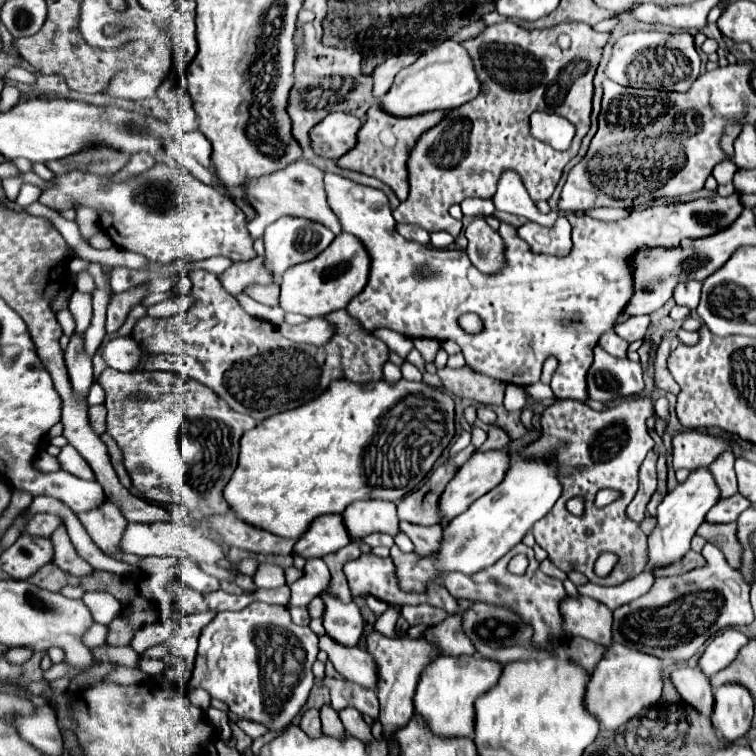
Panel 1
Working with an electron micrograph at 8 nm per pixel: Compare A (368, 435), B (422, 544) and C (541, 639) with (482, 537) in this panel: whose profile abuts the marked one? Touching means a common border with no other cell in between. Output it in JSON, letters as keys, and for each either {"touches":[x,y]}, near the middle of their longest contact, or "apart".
{"A":"apart","B":{"touches":[435,553]},"C":{"touches":[482,568]}}

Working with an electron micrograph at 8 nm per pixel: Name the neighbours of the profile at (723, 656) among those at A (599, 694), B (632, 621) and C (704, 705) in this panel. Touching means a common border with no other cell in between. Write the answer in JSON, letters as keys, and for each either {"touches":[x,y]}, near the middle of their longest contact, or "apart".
{"A":"apart","B":{"touches":[715,635]},"C":{"touches":[702,670]}}

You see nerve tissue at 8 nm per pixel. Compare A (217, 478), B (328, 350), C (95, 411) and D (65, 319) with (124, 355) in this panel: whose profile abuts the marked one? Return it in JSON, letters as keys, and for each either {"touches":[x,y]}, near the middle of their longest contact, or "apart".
{"A":{"touches":[122,371]},"B":{"touches":[141,348]},"C":"apart","D":"apart"}

